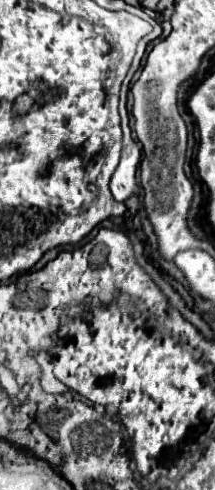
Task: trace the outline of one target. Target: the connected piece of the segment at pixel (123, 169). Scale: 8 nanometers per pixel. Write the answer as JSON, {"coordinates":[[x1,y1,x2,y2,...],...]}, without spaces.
{"coordinates":[[122,127,122,133,124,133,122,159,110,179,110,191,116,201,126,201,138,187,136,171,140,165,140,149,134,143,134,139,130,137,130,127]]}

